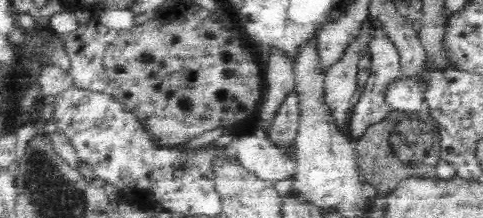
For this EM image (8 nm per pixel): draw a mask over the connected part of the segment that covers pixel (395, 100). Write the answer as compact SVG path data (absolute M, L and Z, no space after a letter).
M399 76L391 82L387 82L383 99L393 112L414 114L421 109L423 93L421 93L421 88L415 81Z

